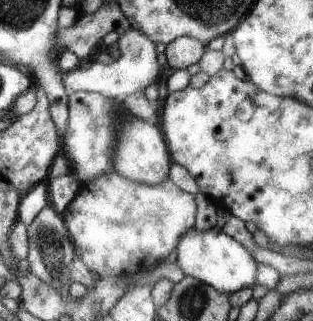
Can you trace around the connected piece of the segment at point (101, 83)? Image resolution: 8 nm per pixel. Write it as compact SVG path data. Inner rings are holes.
M131 28L117 40L120 57L110 63L92 66L83 62L77 68L65 72L63 84L70 92L97 92L105 97L123 101L137 91L145 91L151 83L158 83L162 68L158 65L158 53L154 44L142 31Z

